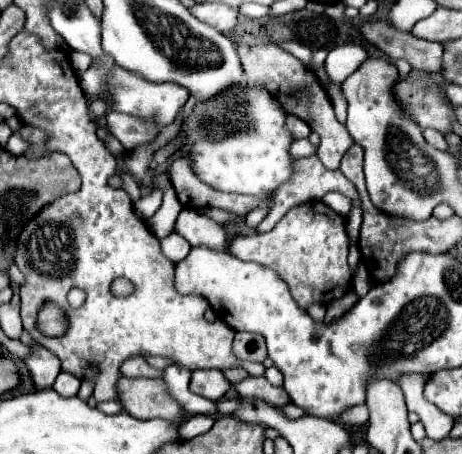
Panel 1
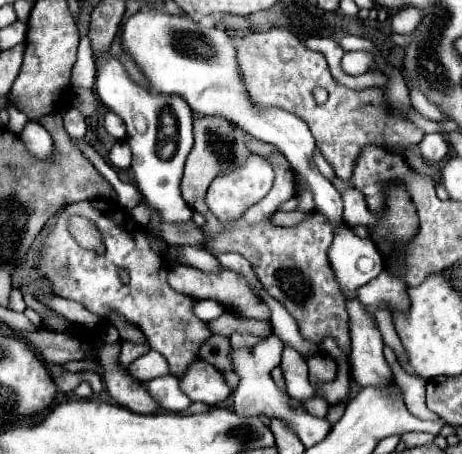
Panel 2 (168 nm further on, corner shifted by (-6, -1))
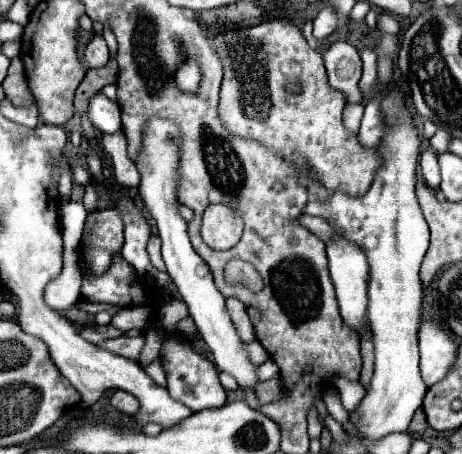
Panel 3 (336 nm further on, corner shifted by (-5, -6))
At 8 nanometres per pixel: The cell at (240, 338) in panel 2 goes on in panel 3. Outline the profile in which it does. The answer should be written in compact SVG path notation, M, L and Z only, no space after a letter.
M228 297L228 299L226 299L226 307L228 307L228 313L230 313L230 317L232 317L232 323L234 323L240 339L242 339L244 343L254 341L254 339L256 339L256 337L254 337L254 327L252 327L252 321L250 321L248 313L246 313L244 303L238 301L238 299L234 299L234 297Z

